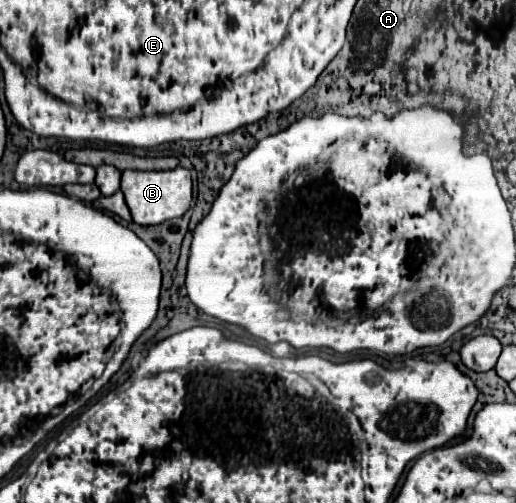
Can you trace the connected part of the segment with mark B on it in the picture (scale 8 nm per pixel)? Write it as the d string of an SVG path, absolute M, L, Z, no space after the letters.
M175 167L171 171L123 171L121 175L121 191L125 193L127 207L133 215L133 221L139 225L159 225L167 219L175 219L187 213L191 207L193 183L191 175L183 167Z

